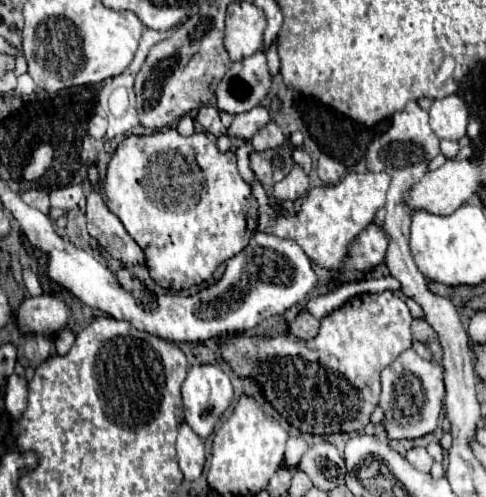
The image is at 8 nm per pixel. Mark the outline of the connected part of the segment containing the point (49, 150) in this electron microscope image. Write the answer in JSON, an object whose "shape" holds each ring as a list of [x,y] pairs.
{"shape":[[[41,145],[39,149],[35,149],[35,153],[31,157],[31,163],[23,171],[23,177],[27,181],[35,181],[51,167],[51,163],[53,163],[53,147],[51,145]]]}

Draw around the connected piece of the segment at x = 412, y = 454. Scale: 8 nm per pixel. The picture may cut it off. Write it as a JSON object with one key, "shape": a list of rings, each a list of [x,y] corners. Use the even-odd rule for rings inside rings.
{"shape":[[[413,447],[405,453],[405,457],[419,469],[419,471],[429,471],[431,465],[433,465],[433,457],[425,451],[425,447]]]}

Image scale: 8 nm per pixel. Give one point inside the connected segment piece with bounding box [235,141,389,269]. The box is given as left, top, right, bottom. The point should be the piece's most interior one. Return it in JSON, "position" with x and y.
{"position":[331,216]}

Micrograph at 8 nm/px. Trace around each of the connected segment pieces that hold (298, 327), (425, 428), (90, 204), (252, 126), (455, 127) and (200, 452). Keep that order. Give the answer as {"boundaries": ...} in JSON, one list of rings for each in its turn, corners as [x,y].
{"boundaries":[[[[301,311],[291,323],[289,323],[289,333],[293,333],[299,339],[313,339],[319,331],[319,319],[315,319],[311,313]]],[[[413,349],[401,353],[389,367],[381,373],[381,407],[387,417],[383,421],[389,437],[393,439],[415,439],[431,433],[439,425],[439,415],[443,411],[445,399],[445,383],[443,383],[443,367],[421,359]]],[[[91,191],[87,197],[87,231],[99,245],[123,265],[145,265],[145,253],[127,233],[117,215],[113,215],[101,195]]],[[[257,105],[241,115],[235,115],[235,119],[229,127],[229,135],[235,135],[239,139],[251,139],[255,135],[255,131],[265,127],[269,121],[271,121],[269,111],[261,105]]],[[[449,95],[443,99],[435,99],[431,109],[431,129],[441,139],[461,139],[465,137],[467,127],[467,105],[459,95]]],[[[187,423],[179,425],[177,461],[179,461],[179,467],[187,481],[193,481],[203,473],[203,465],[205,465],[203,439],[199,435],[195,435]]]]}

